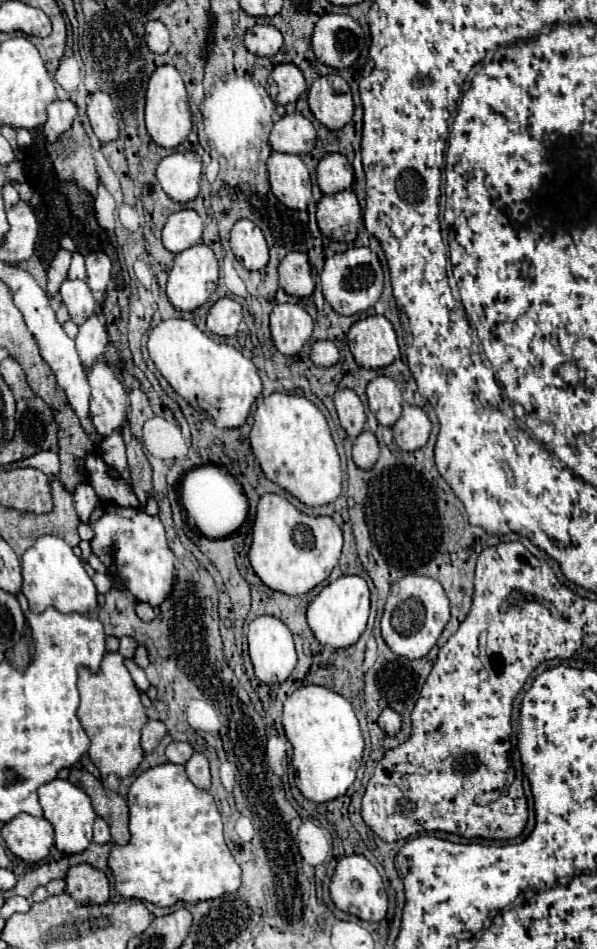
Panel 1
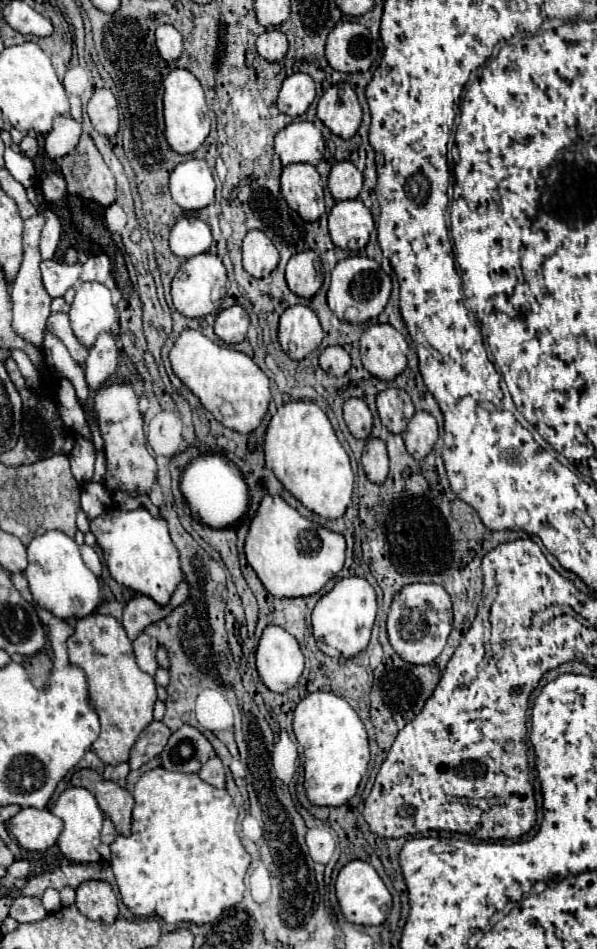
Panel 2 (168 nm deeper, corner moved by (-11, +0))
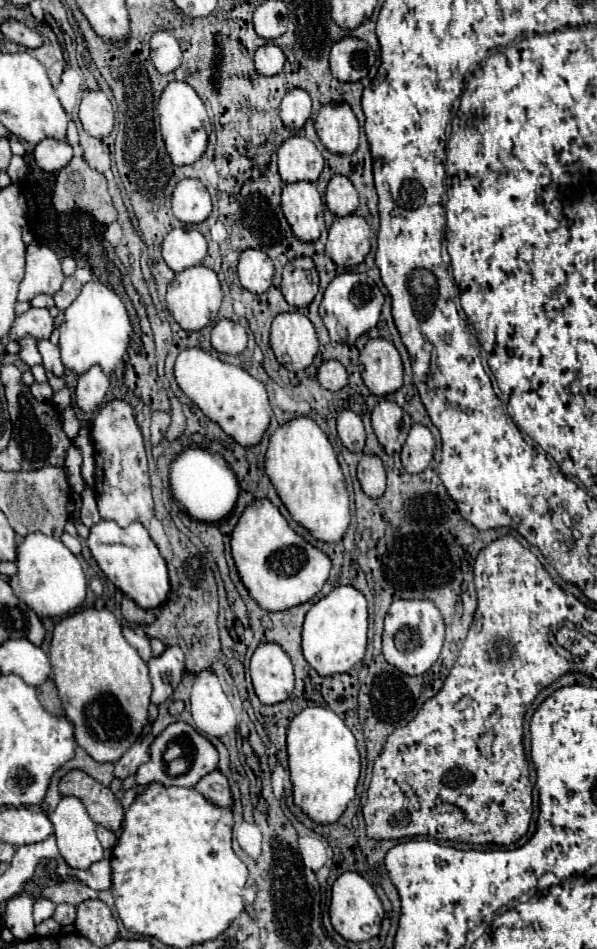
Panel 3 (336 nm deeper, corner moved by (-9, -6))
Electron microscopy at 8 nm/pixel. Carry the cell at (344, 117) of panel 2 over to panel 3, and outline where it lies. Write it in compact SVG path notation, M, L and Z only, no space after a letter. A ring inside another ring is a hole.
M347 104L323 106L317 114L315 130L331 154L349 156L359 146L359 122Z

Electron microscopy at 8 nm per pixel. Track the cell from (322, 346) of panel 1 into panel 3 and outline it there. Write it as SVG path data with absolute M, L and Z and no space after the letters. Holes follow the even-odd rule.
M329 360L329 362L323 362L321 368L317 370L317 380L323 388L335 392L335 390L341 390L347 386L347 372L341 362Z

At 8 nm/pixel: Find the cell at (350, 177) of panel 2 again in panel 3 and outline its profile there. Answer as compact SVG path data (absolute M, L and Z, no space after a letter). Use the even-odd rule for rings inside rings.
M335 174L325 192L325 204L335 216L349 216L359 208L359 196L347 176Z

